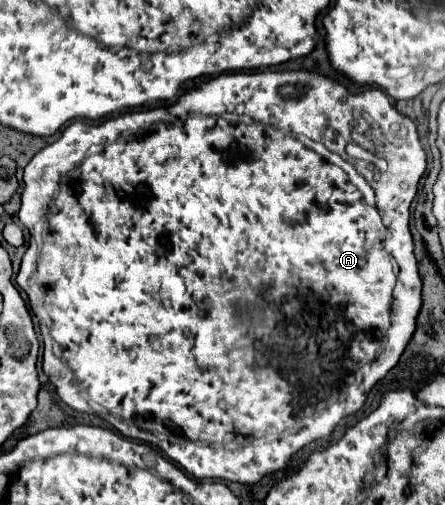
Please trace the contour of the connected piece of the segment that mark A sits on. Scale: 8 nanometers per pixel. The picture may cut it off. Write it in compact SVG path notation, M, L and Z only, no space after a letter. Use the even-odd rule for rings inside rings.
M266 70L266 72L222 74L222 76L214 78L214 80L206 82L206 84L200 84L198 88L186 92L186 94L184 94L176 104L172 104L170 108L154 108L154 110L128 112L128 114L122 114L122 116L118 116L118 118L106 120L106 122L102 122L102 124L72 122L72 124L62 132L62 136L60 136L54 144L48 144L46 148L42 148L42 150L30 160L30 164L24 168L24 184L26 184L26 186L24 186L24 192L22 192L22 206L20 206L20 212L18 212L20 222L22 222L26 228L34 228L34 226L44 218L44 214L48 212L48 202L50 202L50 198L56 194L56 198L54 198L54 208L52 208L52 212L48 214L48 220L46 220L46 226L44 226L44 246L42 246L42 250L40 249L40 251L35 250L32 246L28 247L23 255L21 267L16 277L18 286L28 294L29 305L33 313L36 314L38 318L42 318L42 316L48 316L48 318L50 318L50 324L44 322L44 324L48 326L50 336L46 336L46 326L40 324L40 328L42 328L42 340L44 340L44 360L42 360L42 370L44 370L44 374L46 374L48 380L56 386L58 396L60 396L70 408L74 408L74 410L78 410L78 412L98 414L100 418L104 418L106 422L110 422L122 436L134 438L134 440L144 440L144 442L148 442L148 444L160 448L170 460L178 462L178 464L180 464L188 474L192 474L194 478L214 478L214 480L228 480L228 482L240 482L240 484L256 484L256 482L260 482L260 480L262 480L264 476L268 476L268 474L274 474L274 472L278 472L278 470L284 470L284 468L288 466L288 462L292 460L292 456L298 454L306 444L316 442L316 440L320 440L320 438L328 438L328 436L332 434L334 426L336 426L342 418L346 418L346 416L358 412L358 410L364 406L364 400L366 400L370 388L376 384L376 380L382 380L382 378L388 374L388 370L392 370L392 368L396 366L400 354L404 352L406 344L410 342L410 338L412 338L412 334L414 334L414 330L416 330L416 316L418 316L420 306L422 306L422 280L420 280L420 274L418 274L418 260L416 260L416 256L414 256L414 240L412 240L412 232L410 232L410 204L412 204L412 200L414 200L414 196L416 196L416 192L418 192L418 182L420 182L420 178L422 178L424 172L426 172L426 164L428 164L428 162L426 162L426 152L424 152L424 146L420 144L420 136L418 136L418 128L416 128L414 120L410 120L408 116L404 116L402 112L398 112L398 110L394 108L394 104L390 102L390 98L386 96L386 92L382 92L380 88L368 88L368 90L362 90L362 92L350 92L346 86L342 86L342 84L336 82L334 78L322 76L322 74L318 74L318 72L308 72L308 70L292 70L292 72L288 72L288 70L284 70L284 72ZM352 128L360 128L360 132L364 132L364 134L376 138L376 154L388 162L386 179L376 180L377 176L375 175L375 170L366 170L366 174L364 174L366 178L364 178L358 170L354 170L354 166L352 166L350 162L346 162L346 160L342 158L342 156L346 156L346 142L352 140L352 136L350 135L350 133L352 134ZM92 144L104 144L104 146L102 146L102 150L100 150L98 154L88 154L86 148L90 148ZM346 174L350 176L350 180L352 180L358 188L348 180ZM316 310L328 310L328 336L326 336L326 332L324 332L322 328L314 328L314 330L312 330L312 326L308 326L308 316L316 314ZM254 326L256 326L256 364L254 364ZM352 326L354 326L354 330L358 332L358 336L362 336L362 340L368 340L368 342L352 342ZM382 334L386 334L386 342L384 342L384 344L382 344L382 340L380 340ZM312 336L314 336L314 386L312 386ZM50 338L52 338L52 342L56 342L56 344L60 346L62 358L66 358L66 363L62 359L58 359L58 356L54 354L54 350L50 352ZM298 356L310 356L310 366L300 364L300 358L298 358ZM288 380L300 380L300 382L298 382L298 388L296 388L292 382L288 382Z

